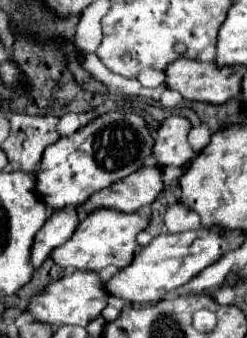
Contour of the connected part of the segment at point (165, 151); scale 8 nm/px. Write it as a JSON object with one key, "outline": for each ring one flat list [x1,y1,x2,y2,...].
{"outline":[[170,116,164,120,164,124,158,128,154,146,152,146,152,156,156,160,158,168,168,168,168,166,186,166,192,158,192,148,188,146,188,132,190,132,190,122,180,116]]}

